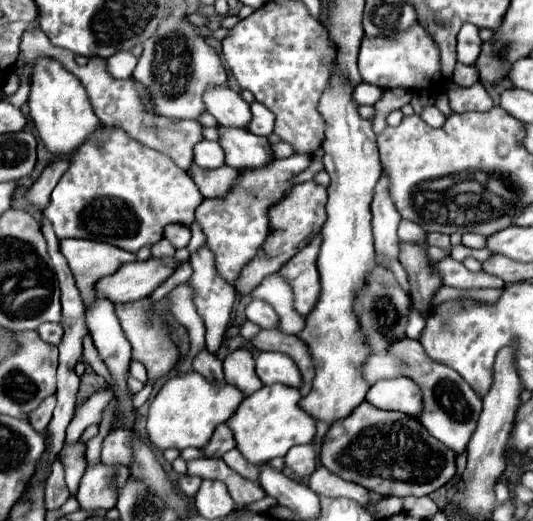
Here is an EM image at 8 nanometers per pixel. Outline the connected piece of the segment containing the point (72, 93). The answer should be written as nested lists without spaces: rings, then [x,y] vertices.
[[[44,58],[40,66],[36,66],[28,106],[30,106],[30,116],[36,124],[36,130],[42,142],[46,144],[46,150],[54,156],[74,154],[102,126],[98,116],[92,110],[92,104],[80,80],[68,74],[68,70],[60,68],[58,62],[52,62],[48,58]]]

